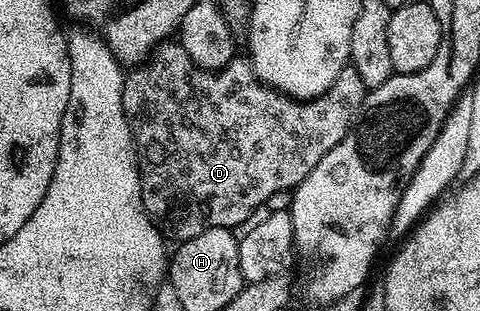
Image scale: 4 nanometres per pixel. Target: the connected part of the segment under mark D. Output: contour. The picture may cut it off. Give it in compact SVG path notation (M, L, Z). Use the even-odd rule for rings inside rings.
M179 43L158 45L148 58L147 63L134 68L126 76L125 86L121 92L123 95L123 111L127 115L130 127L133 129L133 143L137 146L137 167L141 171L141 202L146 213L153 218L154 222L166 234L174 233L177 239L194 237L211 227L236 230L237 225L242 224L241 226L244 226L250 220L248 217L264 201L271 200L276 193L281 193L284 189L286 191L296 189L300 181L307 179L307 175L315 167L315 163L319 163L319 159L323 159L323 155L327 155L327 151L331 151L331 147L335 147L335 143L339 143L345 138L347 131L357 119L357 112L361 109L366 92L363 79L359 79L359 75L352 67L346 67L339 75L339 79L335 79L335 83L331 83L331 87L326 93L320 93L318 97L308 99L294 99L264 85L253 74L253 64L244 56L234 56L233 60L228 61L222 69L210 71L199 68L191 59L191 55L187 55L187 51Z

